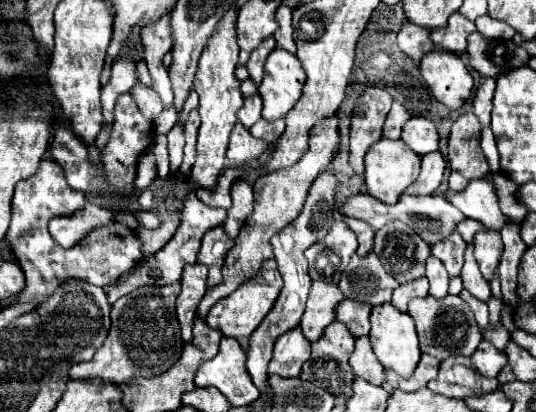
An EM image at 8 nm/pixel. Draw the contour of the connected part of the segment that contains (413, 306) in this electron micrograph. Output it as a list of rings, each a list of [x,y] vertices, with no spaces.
[[[447,295],[443,299],[433,299],[433,297],[423,297],[423,299],[413,299],[409,303],[409,315],[415,321],[421,351],[433,355],[435,359],[443,361],[449,355],[473,355],[473,349],[477,349],[481,337],[481,331],[475,323],[473,311],[467,307],[467,303],[459,295]]]

